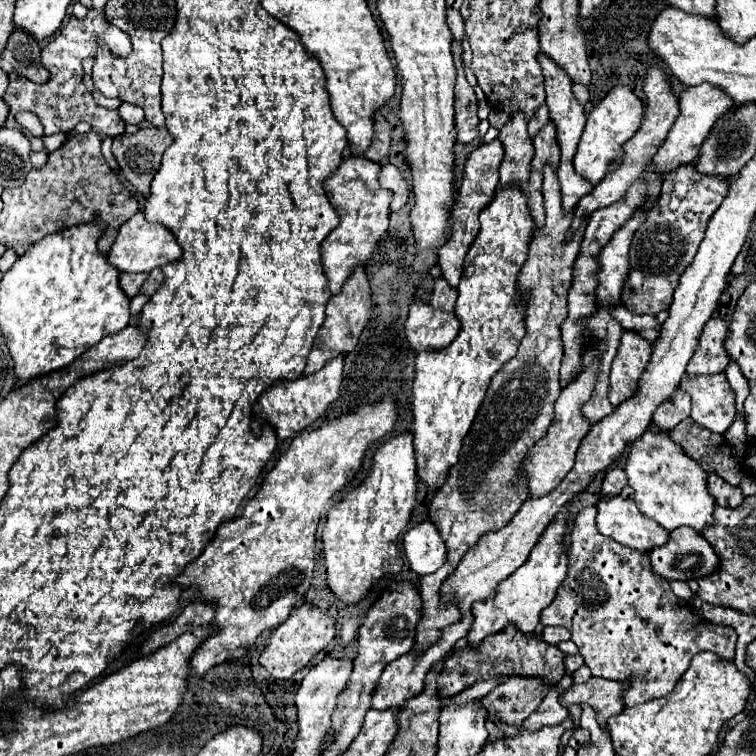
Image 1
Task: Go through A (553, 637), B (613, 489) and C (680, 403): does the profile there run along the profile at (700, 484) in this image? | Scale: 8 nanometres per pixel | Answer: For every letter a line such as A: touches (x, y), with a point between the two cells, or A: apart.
A: apart
B: touches (626, 476)
C: touches (657, 430)

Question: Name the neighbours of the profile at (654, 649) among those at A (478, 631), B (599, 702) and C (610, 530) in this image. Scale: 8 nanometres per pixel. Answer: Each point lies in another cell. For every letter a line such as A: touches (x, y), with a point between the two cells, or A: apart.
A: touches (556, 590)
B: touches (615, 682)
C: touches (612, 538)

